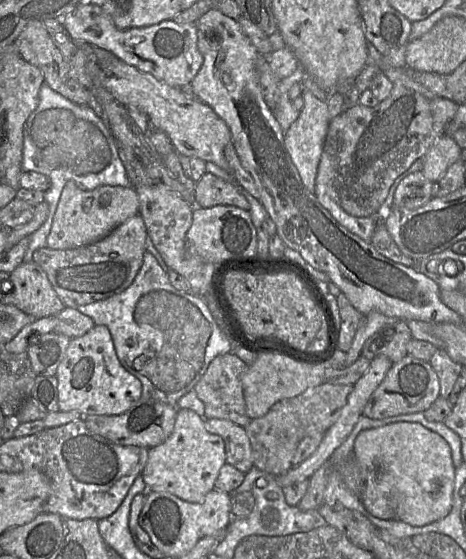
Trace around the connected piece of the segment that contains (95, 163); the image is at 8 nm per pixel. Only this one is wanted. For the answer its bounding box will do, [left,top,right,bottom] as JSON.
[22,82,133,262]

